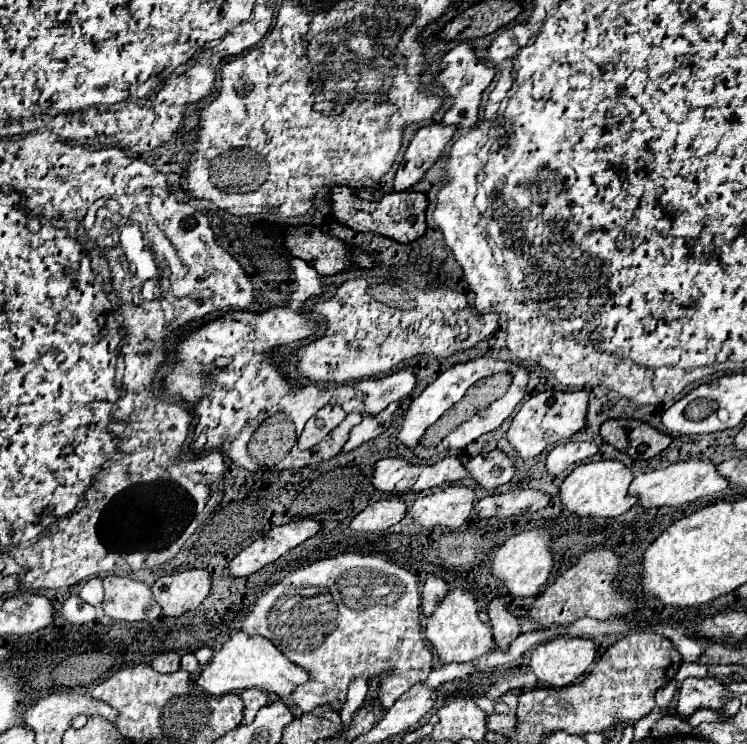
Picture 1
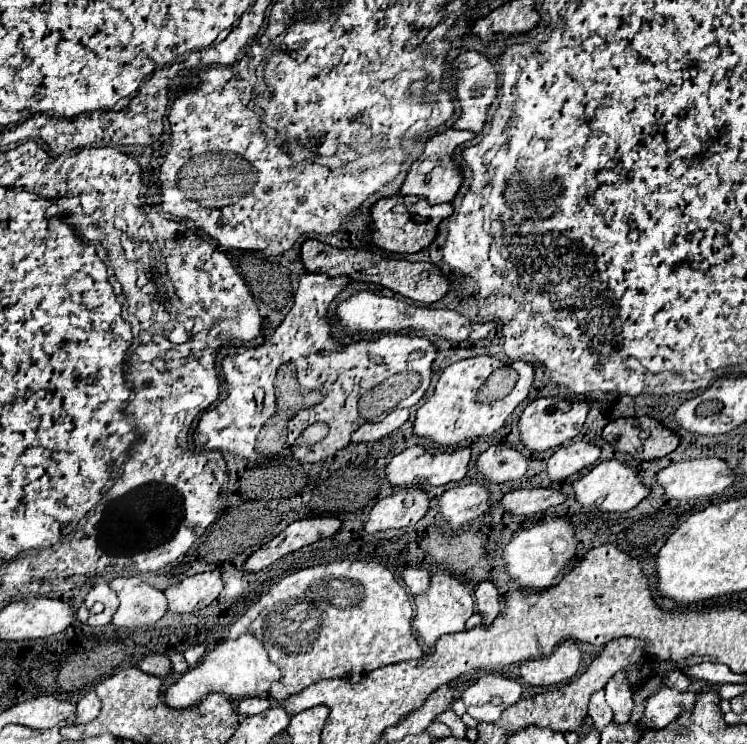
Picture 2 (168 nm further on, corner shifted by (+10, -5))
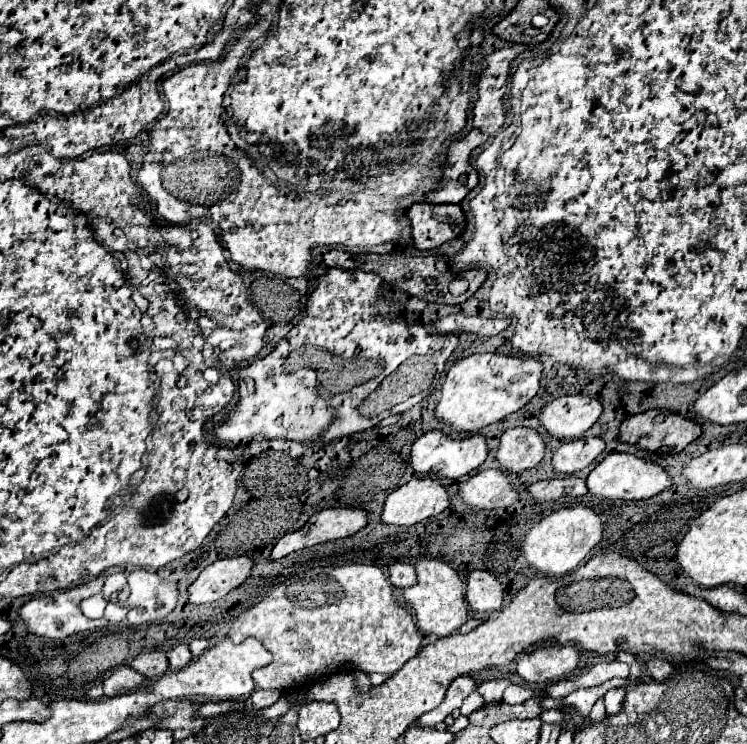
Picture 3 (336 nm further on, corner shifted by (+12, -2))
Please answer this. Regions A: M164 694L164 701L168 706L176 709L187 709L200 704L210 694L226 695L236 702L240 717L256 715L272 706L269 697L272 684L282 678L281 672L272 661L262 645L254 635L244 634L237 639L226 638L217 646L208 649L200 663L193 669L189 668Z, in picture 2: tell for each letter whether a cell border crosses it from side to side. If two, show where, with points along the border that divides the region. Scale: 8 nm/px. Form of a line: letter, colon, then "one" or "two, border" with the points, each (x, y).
A: two, border (268, 697), (241, 697), (235, 701)

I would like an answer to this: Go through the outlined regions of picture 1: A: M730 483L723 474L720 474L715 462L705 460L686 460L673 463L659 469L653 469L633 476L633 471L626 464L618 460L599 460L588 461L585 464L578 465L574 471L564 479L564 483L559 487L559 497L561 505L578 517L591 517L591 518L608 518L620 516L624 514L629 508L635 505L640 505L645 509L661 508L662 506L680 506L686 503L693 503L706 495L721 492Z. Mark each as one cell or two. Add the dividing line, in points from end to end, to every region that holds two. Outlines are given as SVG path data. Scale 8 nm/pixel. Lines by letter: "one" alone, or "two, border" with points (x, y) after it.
A: two, border (633, 476), (628, 490), (638, 498), (636, 500), (637, 504)

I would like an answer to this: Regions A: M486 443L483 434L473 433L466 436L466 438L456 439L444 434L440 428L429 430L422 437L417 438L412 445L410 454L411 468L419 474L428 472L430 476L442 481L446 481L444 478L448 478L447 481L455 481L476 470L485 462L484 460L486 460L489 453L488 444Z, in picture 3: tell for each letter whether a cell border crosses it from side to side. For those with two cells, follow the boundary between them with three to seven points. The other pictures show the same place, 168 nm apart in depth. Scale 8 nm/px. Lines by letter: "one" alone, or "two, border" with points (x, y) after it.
A: one

